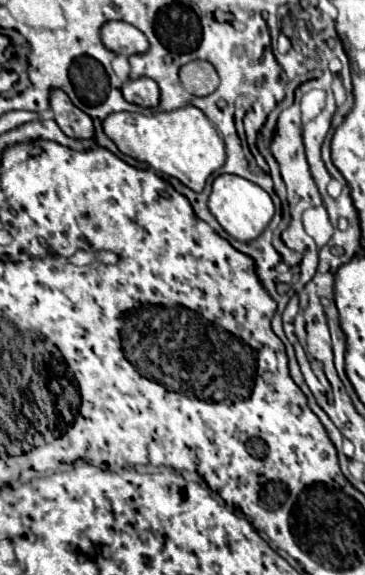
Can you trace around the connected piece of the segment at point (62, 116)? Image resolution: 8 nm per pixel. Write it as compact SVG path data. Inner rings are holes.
M51 89L49 101L51 101L51 109L55 113L55 121L67 137L75 137L75 139L93 137L91 117L83 115L83 111L71 103L71 99L65 95L65 91Z

